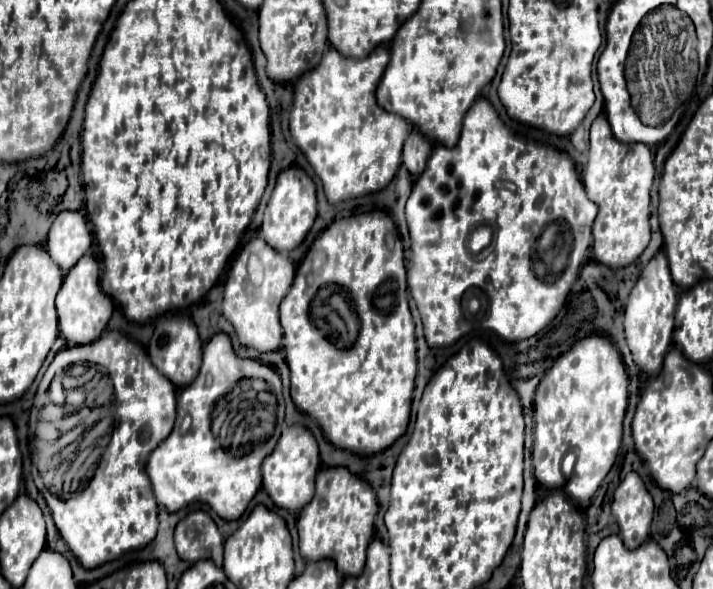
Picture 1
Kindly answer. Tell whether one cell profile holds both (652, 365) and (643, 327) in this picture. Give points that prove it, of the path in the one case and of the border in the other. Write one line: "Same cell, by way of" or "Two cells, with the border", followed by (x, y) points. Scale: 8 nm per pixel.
Same cell, by way of (650, 362)

